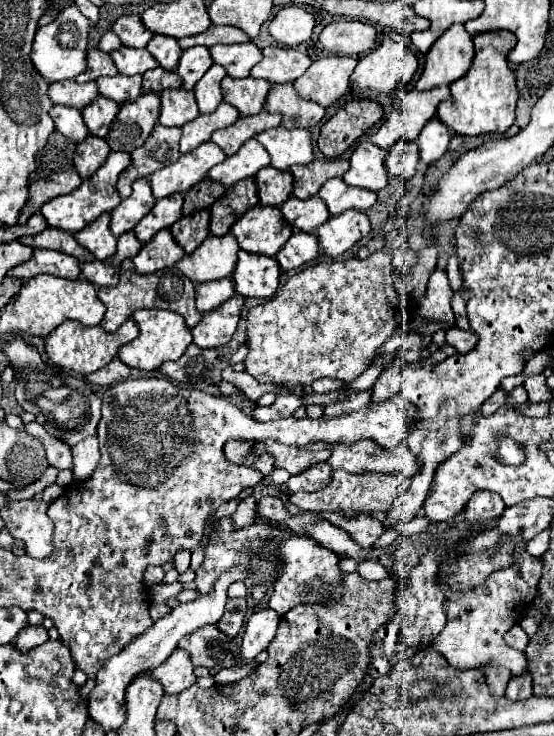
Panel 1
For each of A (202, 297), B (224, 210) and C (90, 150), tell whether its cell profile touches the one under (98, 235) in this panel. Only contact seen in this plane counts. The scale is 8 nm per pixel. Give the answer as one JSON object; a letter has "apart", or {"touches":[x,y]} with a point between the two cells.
{"A":"apart","B":"apart","C":"apart"}

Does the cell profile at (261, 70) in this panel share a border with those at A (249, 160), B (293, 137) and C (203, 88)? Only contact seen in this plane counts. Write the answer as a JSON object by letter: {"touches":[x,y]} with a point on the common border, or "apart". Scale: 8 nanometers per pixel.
{"A":"apart","B":"apart","C":"apart"}

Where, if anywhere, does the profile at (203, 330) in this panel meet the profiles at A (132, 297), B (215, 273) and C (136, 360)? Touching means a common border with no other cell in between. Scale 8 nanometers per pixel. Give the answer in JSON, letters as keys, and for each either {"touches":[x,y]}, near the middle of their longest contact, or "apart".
{"A":{"touches":[197,322]},"B":"apart","C":{"touches":[190,334]}}

